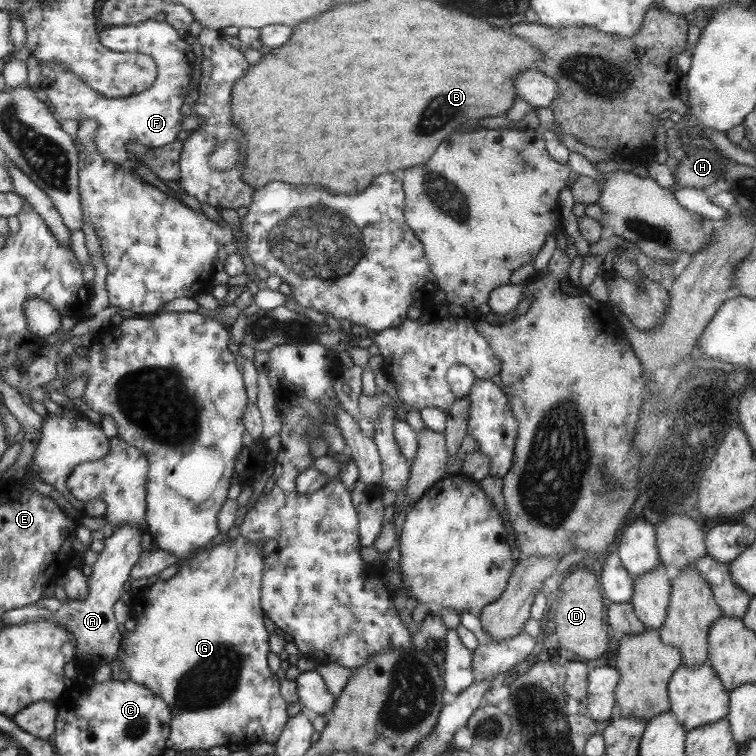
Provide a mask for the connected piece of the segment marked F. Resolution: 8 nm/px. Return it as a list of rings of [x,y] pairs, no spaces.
[[[153,18],[134,25],[119,25],[101,28],[101,45],[115,52],[141,53],[156,61],[156,80],[147,91],[133,96],[107,97],[91,90],[73,72],[69,73],[59,64],[40,63],[42,83],[47,102],[53,109],[57,122],[61,120],[95,120],[97,124],[96,146],[103,157],[113,164],[126,164],[125,144],[135,142],[147,148],[160,147],[181,137],[189,122],[179,113],[180,106],[191,99],[187,93],[191,62],[194,60],[191,47],[183,40],[181,30],[173,28],[165,20]]]

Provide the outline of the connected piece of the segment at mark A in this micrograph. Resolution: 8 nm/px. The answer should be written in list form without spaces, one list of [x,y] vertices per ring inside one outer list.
[[[131,525],[113,526],[113,532],[103,540],[103,548],[97,553],[96,561],[87,573],[87,597],[80,600],[65,599],[57,600],[56,597],[43,597],[35,604],[29,604],[23,608],[5,613],[4,626],[25,624],[33,620],[49,620],[67,632],[72,632],[77,640],[77,660],[75,661],[78,674],[92,674],[99,666],[111,662],[120,650],[122,634],[117,630],[114,619],[113,605],[123,591],[123,583],[131,579],[132,568],[136,566],[137,559],[143,554],[141,548],[141,536],[145,528],[133,528]]]

